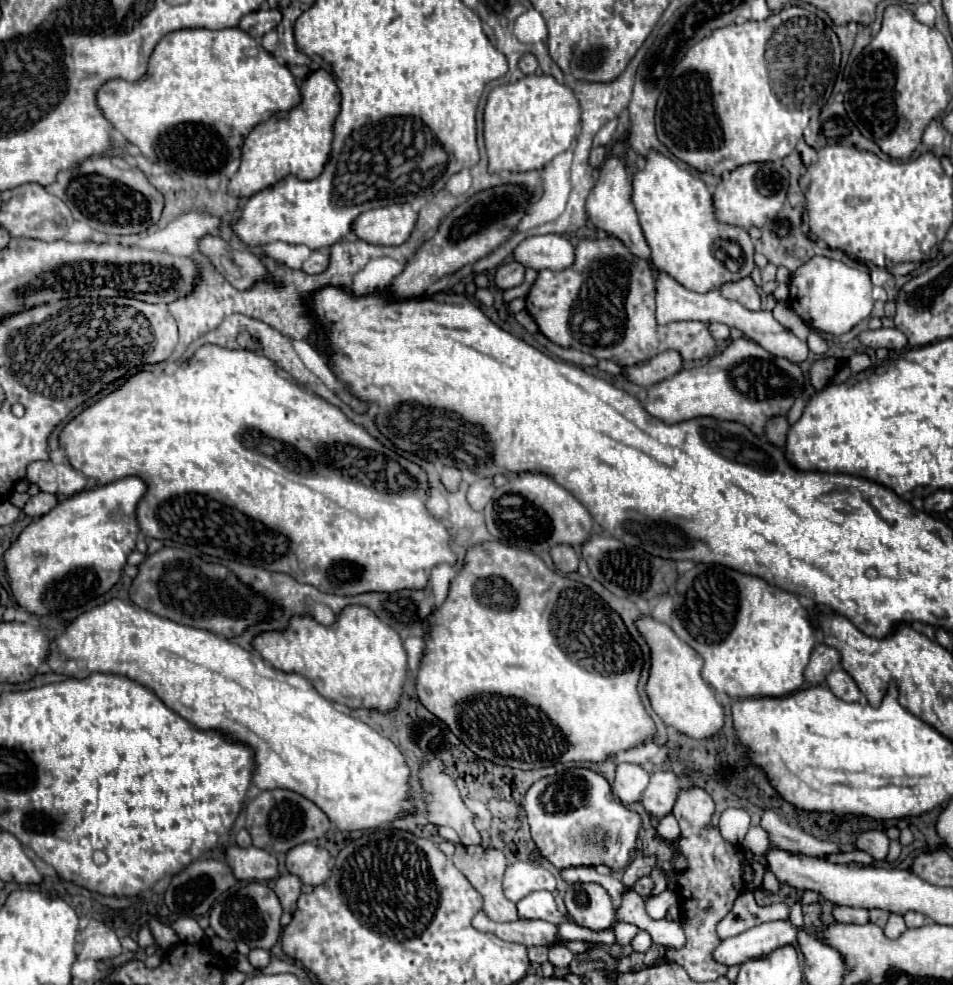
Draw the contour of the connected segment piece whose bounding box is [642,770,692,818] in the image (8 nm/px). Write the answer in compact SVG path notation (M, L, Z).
M656 770L650 776L650 784L642 794L642 804L650 814L656 814L658 818L672 812L674 800L678 796L678 788L690 786L692 780L688 776L678 778L672 770Z

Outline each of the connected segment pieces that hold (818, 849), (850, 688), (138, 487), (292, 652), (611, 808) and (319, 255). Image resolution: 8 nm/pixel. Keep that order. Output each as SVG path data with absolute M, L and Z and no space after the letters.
M768 810L768 824L764 828L770 832L772 844L786 852L806 854L806 856L816 856L816 858L824 858L826 854L838 852L838 844L818 840L818 838L802 832L798 826L786 824L782 820L782 816L774 814L772 810Z
M842 668L832 670L830 676L826 678L826 684L838 698L842 698L846 702L858 702L862 696L856 682L852 680L852 676L848 672L844 672Z
M128 476L98 490L82 490L62 500L48 514L28 524L4 552L6 576L14 600L20 608L48 616L104 596L122 576L126 558L136 546L138 522L136 504L146 492L146 484Z
M360 604L346 606L332 626L322 626L312 616L292 616L290 626L284 632L262 632L252 640L254 650L282 672L298 672L318 690L320 696L332 702L340 702L348 708L378 708L380 712L390 712L402 694L402 684L406 678L406 652L402 638L388 626L378 620L378 616Z
M568 768L562 774L540 778L526 792L522 808L528 816L536 848L558 870L598 864L606 864L612 870L626 870L630 864L642 818L638 812L614 800L608 780L598 772Z
M314 250L310 258L302 264L302 270L306 274L320 274L328 268L328 264L330 264L330 254L326 250Z

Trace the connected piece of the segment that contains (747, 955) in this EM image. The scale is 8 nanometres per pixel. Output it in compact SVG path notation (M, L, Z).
M766 922L754 926L738 936L722 940L712 958L724 966L738 966L748 960L760 960L770 956L776 948L790 946L796 942L796 928L790 922Z

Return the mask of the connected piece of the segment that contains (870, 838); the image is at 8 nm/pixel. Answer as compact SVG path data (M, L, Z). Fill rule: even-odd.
M870 830L870 832L864 832L856 838L856 848L858 850L864 850L868 852L876 862L878 860L884 860L886 854L888 854L888 844L890 840L886 838L884 832L878 832L878 830Z

